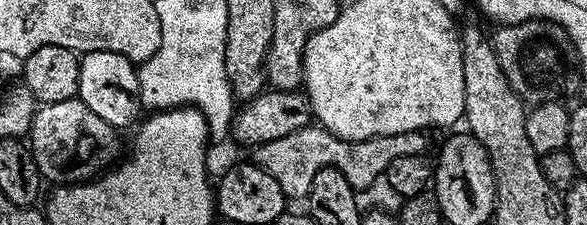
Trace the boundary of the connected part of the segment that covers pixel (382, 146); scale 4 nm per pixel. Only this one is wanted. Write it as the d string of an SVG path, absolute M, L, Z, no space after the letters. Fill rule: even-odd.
M311 126L296 130L296 134L287 134L285 138L276 138L276 142L260 144L253 149L253 163L259 164L284 190L287 198L294 196L309 197L314 187L316 174L325 168L336 167L346 176L346 181L356 190L365 190L385 173L386 167L395 158L404 158L404 154L423 155L427 150L425 135L422 132L405 132L391 136L377 136L371 140L341 140L331 134L327 128Z

